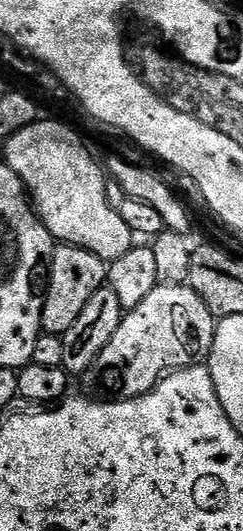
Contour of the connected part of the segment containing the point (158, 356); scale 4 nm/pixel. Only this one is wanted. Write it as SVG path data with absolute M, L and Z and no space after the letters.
M157 285L154 291L150 291L150 295L146 295L146 299L142 299L142 303L138 303L138 307L125 312L118 331L114 331L114 339L106 343L102 355L98 355L96 362L83 374L82 381L88 384L87 392L108 399L140 397L143 393L150 392L155 389L161 377L177 369L188 369L191 365L201 364L207 358L212 351L217 324L218 318L210 311L210 307L206 307L206 303L202 303L191 285Z

